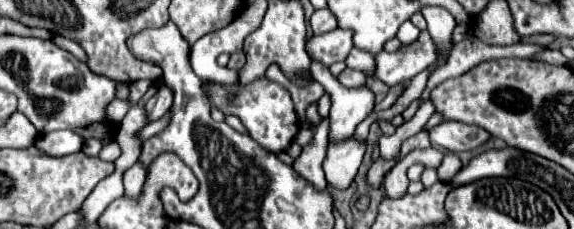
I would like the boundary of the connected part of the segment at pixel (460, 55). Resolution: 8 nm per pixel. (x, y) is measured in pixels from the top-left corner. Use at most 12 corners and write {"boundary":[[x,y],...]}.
{"boundary":[[467,37],[453,47],[447,65],[431,75],[422,105],[439,83],[483,61],[531,59],[543,45],[489,45]]}

